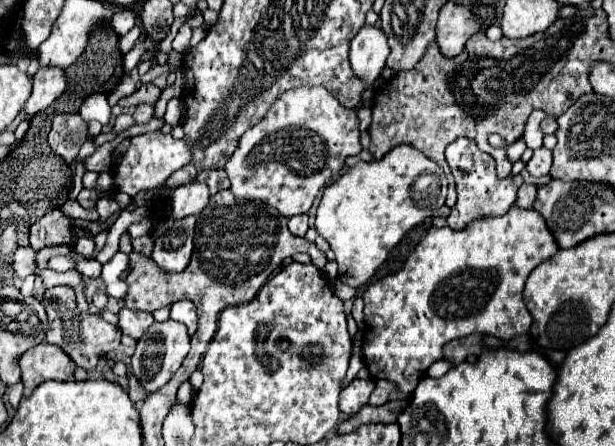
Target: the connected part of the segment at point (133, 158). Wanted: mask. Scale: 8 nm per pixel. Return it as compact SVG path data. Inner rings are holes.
M161 131L135 135L131 137L131 145L123 159L113 167L113 193L127 193L129 197L135 197L139 191L161 187L171 173L185 167L189 161L191 151L187 149L185 141L177 141Z

